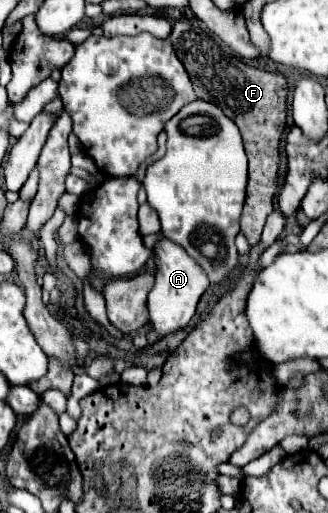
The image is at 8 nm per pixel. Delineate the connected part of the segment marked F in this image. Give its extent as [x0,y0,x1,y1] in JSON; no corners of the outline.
[169,20,289,246]

